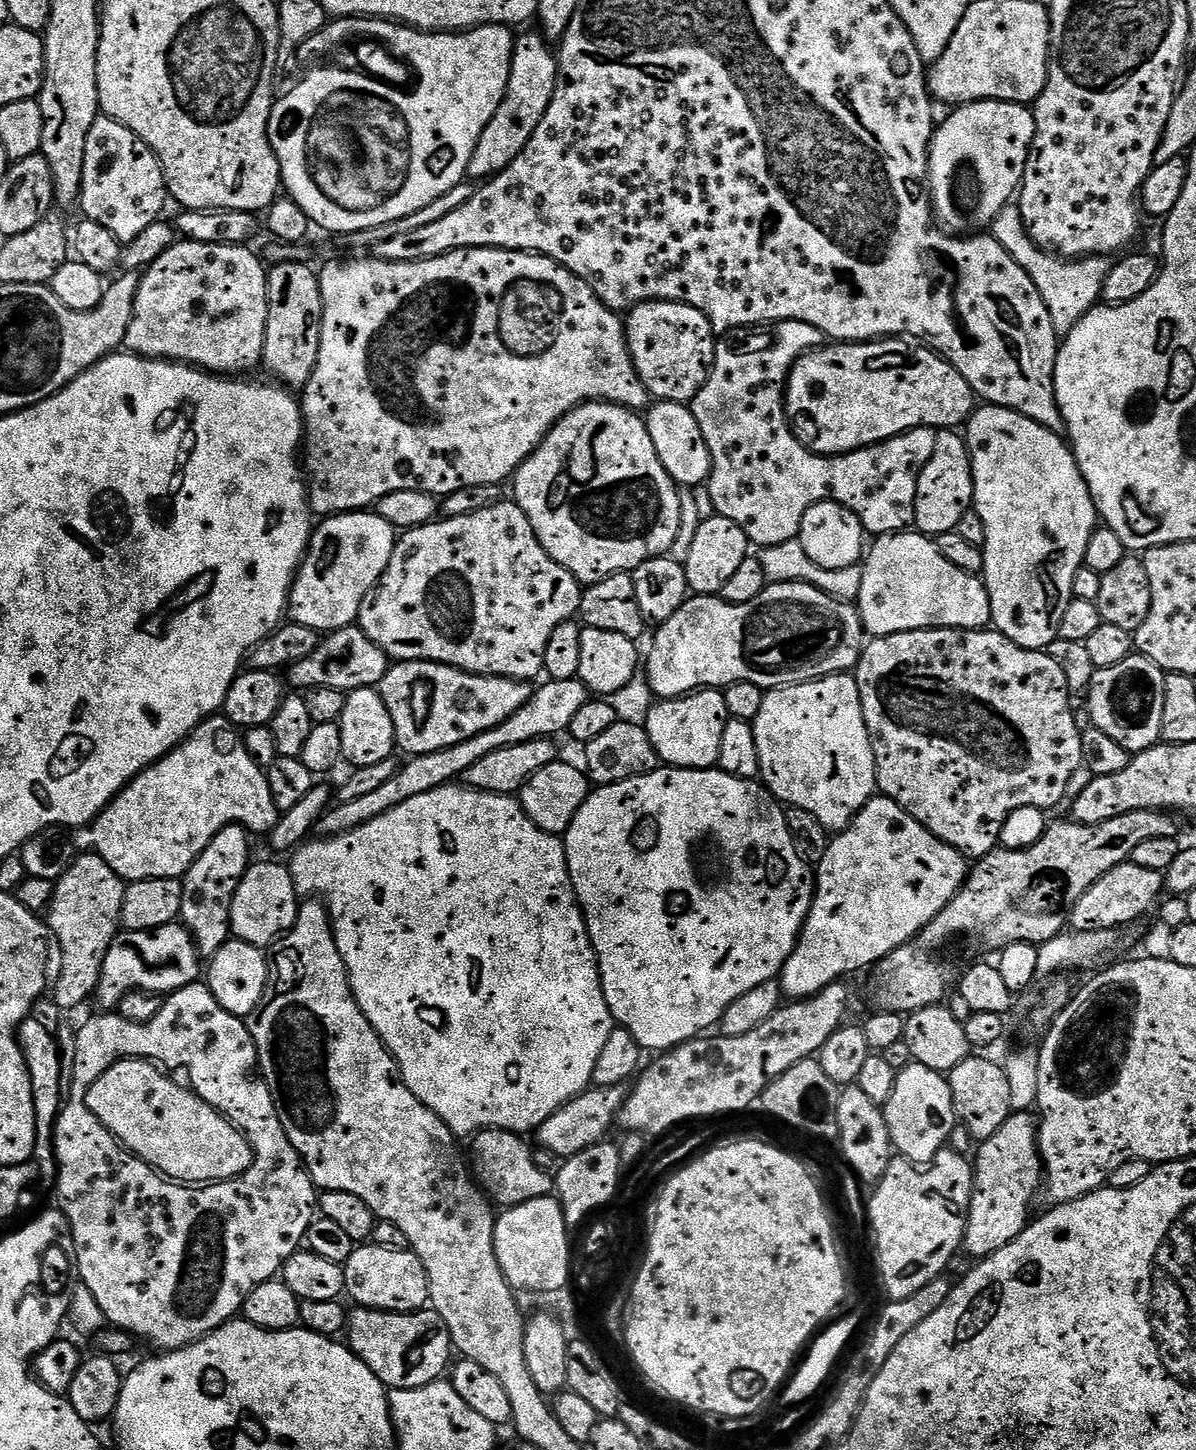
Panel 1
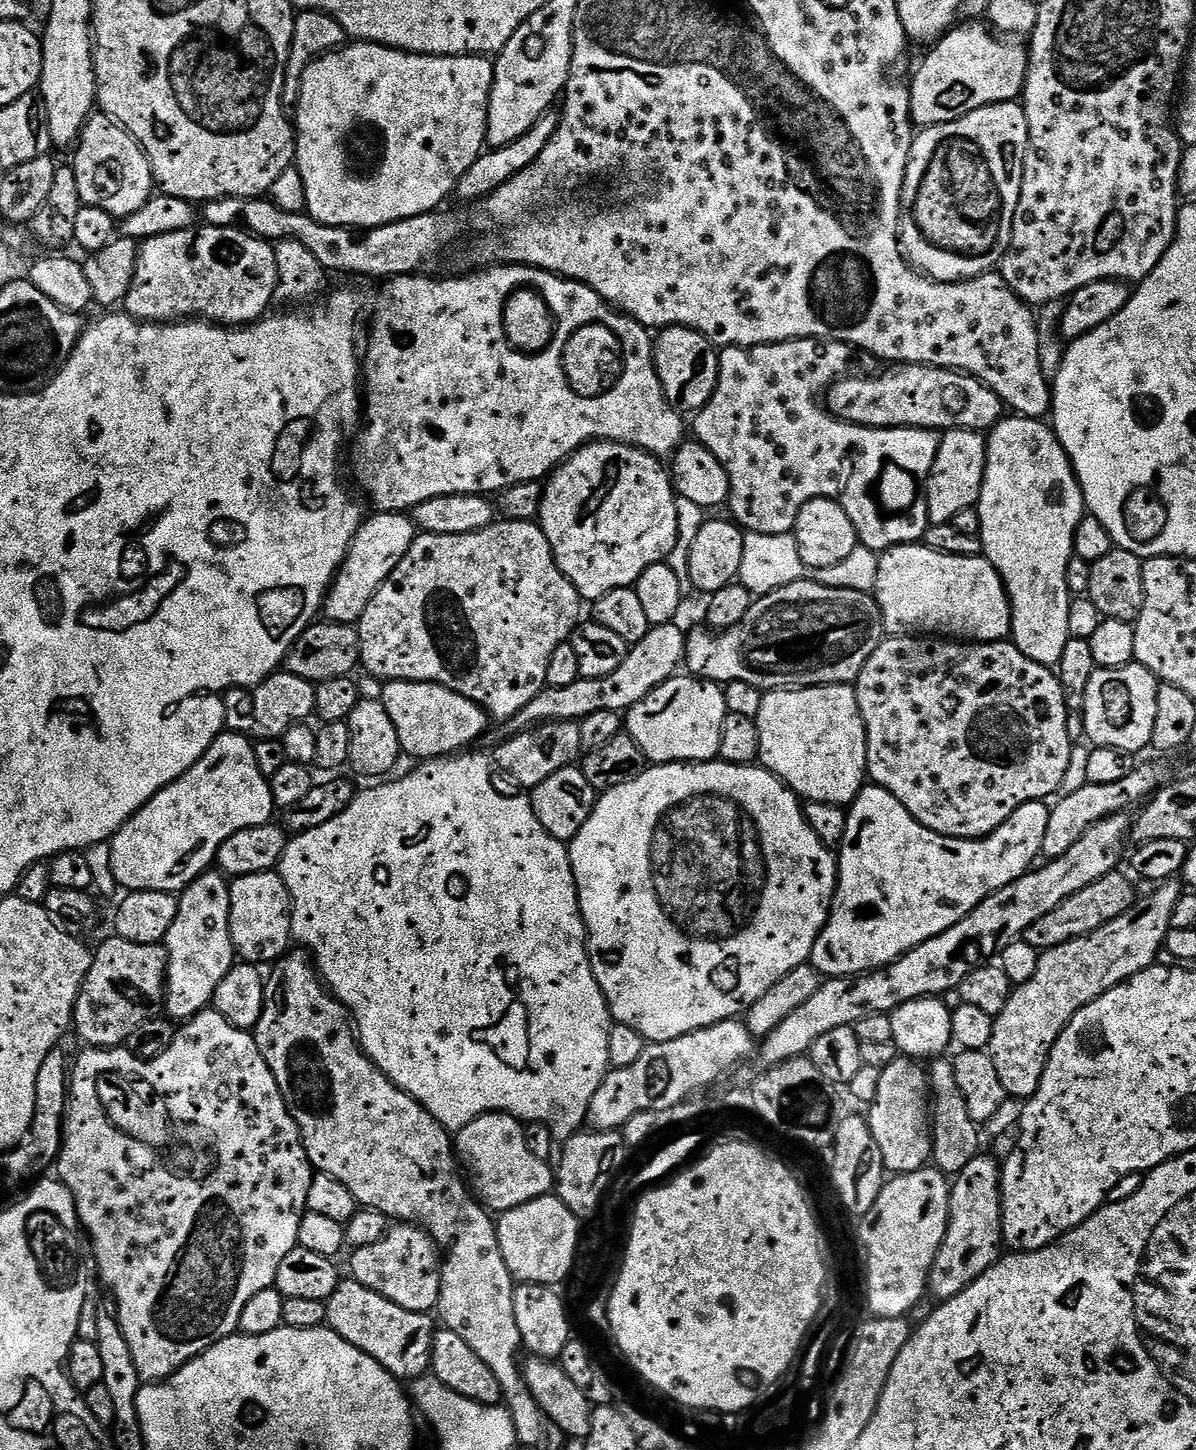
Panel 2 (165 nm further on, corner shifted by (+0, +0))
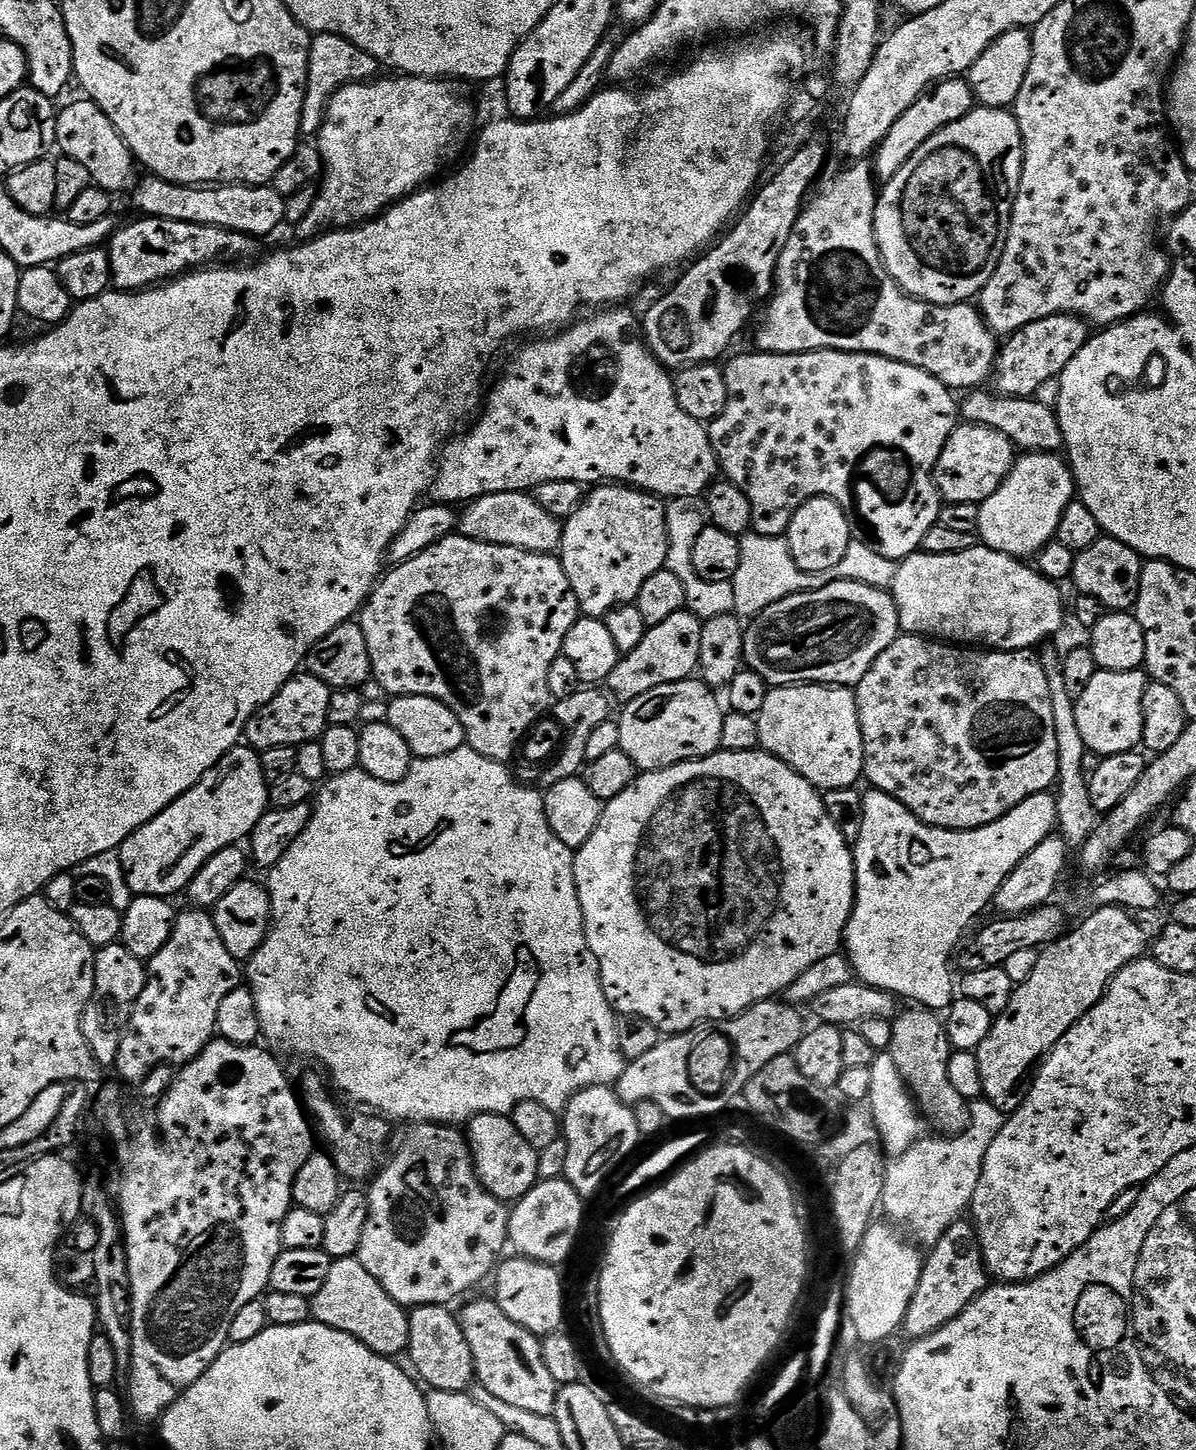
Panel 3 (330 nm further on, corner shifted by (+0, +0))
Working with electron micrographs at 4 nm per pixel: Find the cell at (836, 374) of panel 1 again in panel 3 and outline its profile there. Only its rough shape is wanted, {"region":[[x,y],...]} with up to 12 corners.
{"region":[[972,390],[969,424],[1006,434],[1024,452],[1064,447],[1056,409],[1035,398]]}

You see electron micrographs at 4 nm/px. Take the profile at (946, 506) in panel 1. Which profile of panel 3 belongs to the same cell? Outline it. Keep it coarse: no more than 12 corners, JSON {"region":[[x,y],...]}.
{"region":[[957,423],[936,463],[941,501],[981,505],[1010,474],[1006,434]]}

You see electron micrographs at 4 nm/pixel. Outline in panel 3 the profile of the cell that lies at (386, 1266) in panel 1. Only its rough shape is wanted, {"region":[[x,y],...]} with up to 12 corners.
{"region":[[417,1124],[358,1258],[405,1309],[493,1275],[509,1209],[468,1137]]}

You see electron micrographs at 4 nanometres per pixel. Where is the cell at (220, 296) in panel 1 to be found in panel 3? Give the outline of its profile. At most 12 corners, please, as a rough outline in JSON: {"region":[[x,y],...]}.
{"region":[[136,218],[106,247],[112,288],[138,292],[250,237],[205,224]]}

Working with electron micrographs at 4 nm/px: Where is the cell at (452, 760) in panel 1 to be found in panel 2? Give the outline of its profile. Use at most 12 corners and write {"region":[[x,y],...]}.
{"region":[[657,624],[606,678],[545,686],[489,745],[598,710],[627,713],[681,671],[688,637]]}

